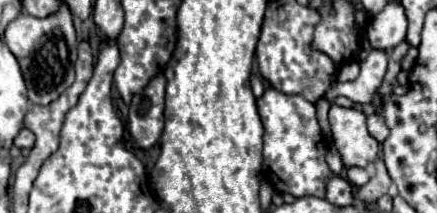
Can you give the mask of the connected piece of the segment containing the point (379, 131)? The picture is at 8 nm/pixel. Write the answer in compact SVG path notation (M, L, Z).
M372 113L372 115L368 115L366 123L368 123L368 133L370 133L376 141L384 143L384 139L388 137L388 127L386 127L382 115L380 115L380 113Z

